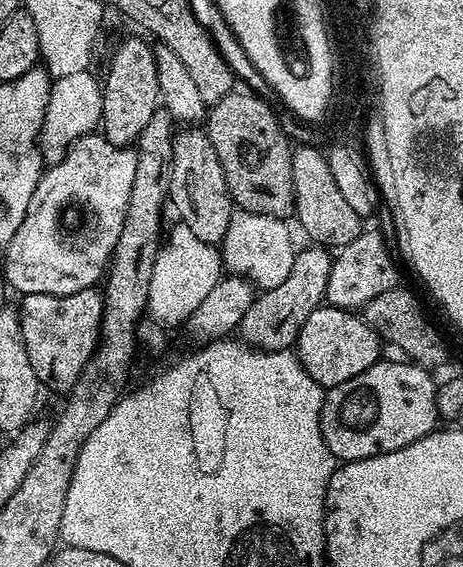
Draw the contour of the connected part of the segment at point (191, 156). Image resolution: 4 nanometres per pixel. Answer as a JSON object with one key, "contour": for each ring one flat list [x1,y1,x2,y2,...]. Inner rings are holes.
{"contour":[[183,127,175,134,173,143,173,175,171,176,170,204,179,208,181,221,192,231,208,238,222,239,229,227,233,212,231,192,225,183,225,171,209,135,203,127]]}

